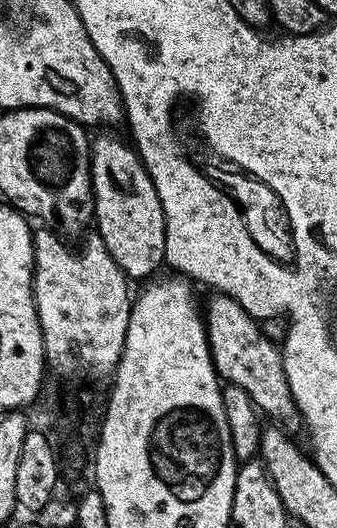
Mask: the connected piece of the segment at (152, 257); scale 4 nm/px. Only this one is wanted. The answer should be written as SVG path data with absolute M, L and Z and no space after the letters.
M100 135L97 139L95 136L91 140L94 227L125 276L132 281L147 280L165 266L164 214L143 161L125 143L116 135Z

